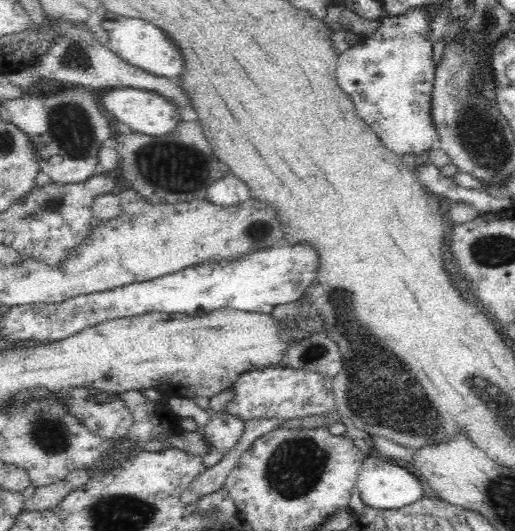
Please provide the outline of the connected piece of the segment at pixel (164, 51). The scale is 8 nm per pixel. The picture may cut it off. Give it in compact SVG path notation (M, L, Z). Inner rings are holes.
M117 17L100 23L108 33L106 46L129 65L138 67L154 76L173 78L183 71L183 57L174 41L156 25L131 17Z

